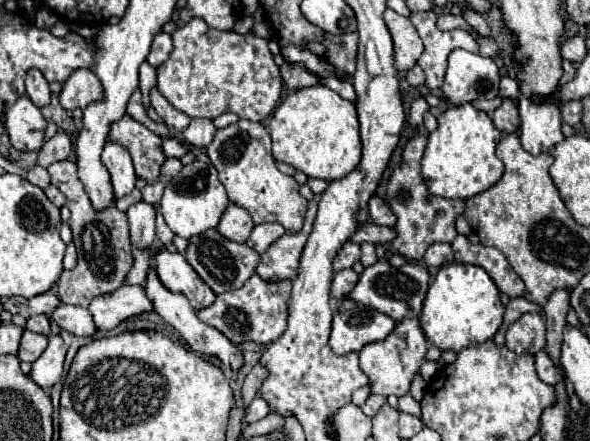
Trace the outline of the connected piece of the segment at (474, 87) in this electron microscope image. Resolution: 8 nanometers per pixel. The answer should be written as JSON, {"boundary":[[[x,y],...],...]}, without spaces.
{"boundary":[[[455,50],[449,54],[447,76],[441,90],[453,104],[495,98],[499,94],[499,68],[491,58]]]}

